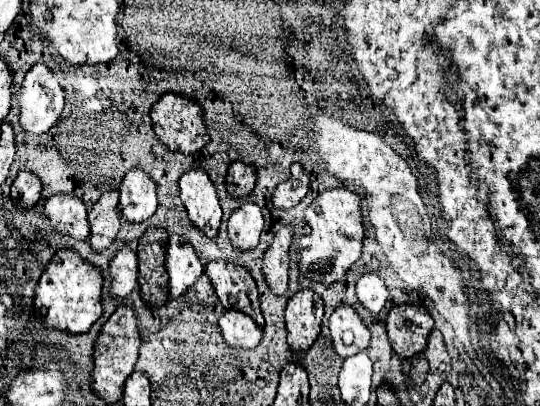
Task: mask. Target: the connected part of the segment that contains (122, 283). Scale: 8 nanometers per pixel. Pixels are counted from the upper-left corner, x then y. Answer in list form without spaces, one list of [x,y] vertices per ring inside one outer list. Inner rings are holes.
[[[124,245],[116,257],[110,261],[110,297],[126,299],[128,293],[136,287],[138,267],[136,267],[136,253]]]

